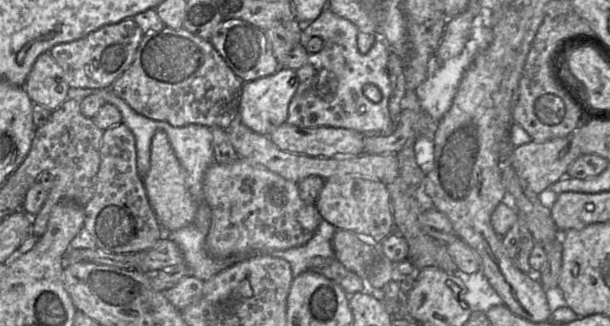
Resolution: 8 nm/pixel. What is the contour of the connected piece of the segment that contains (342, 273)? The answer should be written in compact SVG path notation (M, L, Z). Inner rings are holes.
M322 220L314 236L305 245L274 251L269 255L287 261L293 278L311 271L336 282L349 296L369 290L367 279L346 269L336 258L332 247L336 230L329 222Z

